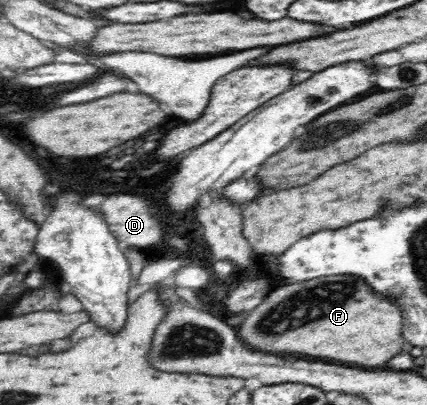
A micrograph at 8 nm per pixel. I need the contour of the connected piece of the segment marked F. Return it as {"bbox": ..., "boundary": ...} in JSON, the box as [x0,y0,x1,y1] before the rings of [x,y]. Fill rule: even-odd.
{"bbox":[240,274,404,368],"boundary":[[[342,274],[342,276],[328,276],[314,278],[305,282],[293,282],[285,286],[275,288],[262,304],[256,306],[250,316],[242,318],[244,324],[240,326],[240,336],[252,349],[258,351],[291,354],[299,356],[312,356],[323,358],[330,363],[342,362],[342,364],[354,364],[372,368],[383,366],[388,360],[392,360],[396,354],[402,353],[404,348],[404,336],[402,336],[402,310],[398,304],[390,298],[390,302],[384,298],[378,298],[380,294],[372,294],[372,288],[366,286],[364,280],[358,276]]]}

